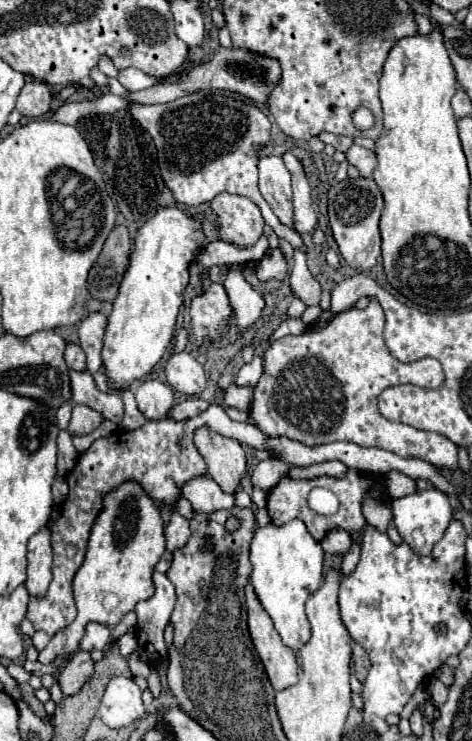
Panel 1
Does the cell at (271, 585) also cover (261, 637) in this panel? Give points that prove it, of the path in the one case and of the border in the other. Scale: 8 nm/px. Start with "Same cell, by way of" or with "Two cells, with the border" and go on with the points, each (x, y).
Two cells, with the border (251, 582), (262, 607), (264, 607), (270, 619), (272, 619), (272, 623), (278, 635), (280, 635), (282, 643), (297, 652)

